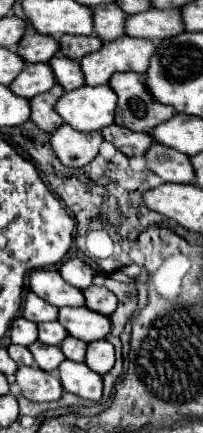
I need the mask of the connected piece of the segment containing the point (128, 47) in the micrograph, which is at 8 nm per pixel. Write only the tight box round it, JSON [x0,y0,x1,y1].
[80,36,154,86]

